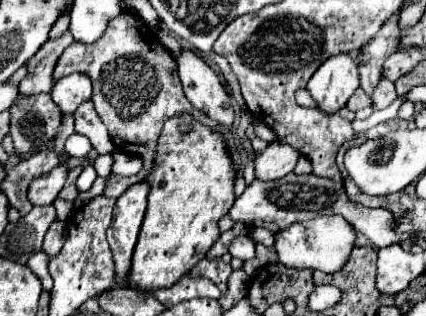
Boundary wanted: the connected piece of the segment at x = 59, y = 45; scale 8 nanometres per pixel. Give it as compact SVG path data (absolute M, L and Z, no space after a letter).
M65 32L59 40L47 40L47 44L27 64L29 74L19 84L19 98L43 94L53 88L53 68L71 42L73 38L69 38L69 32Z

